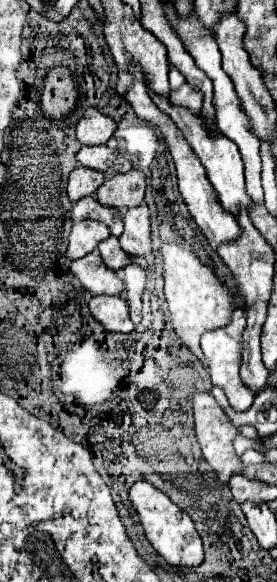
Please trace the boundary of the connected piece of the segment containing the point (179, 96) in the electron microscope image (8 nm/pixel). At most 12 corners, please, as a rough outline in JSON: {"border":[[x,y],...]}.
{"border":[[183,84],[169,102],[199,114],[199,92]]}

